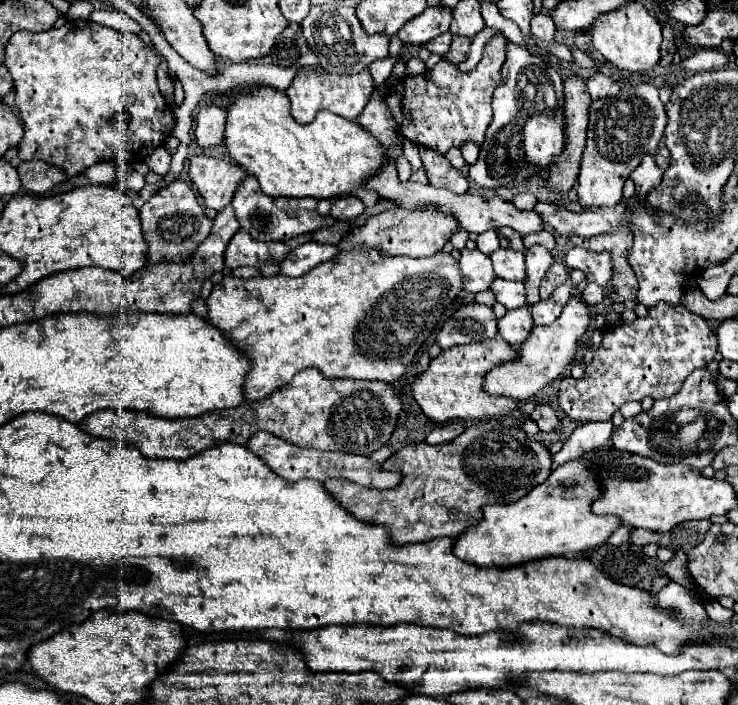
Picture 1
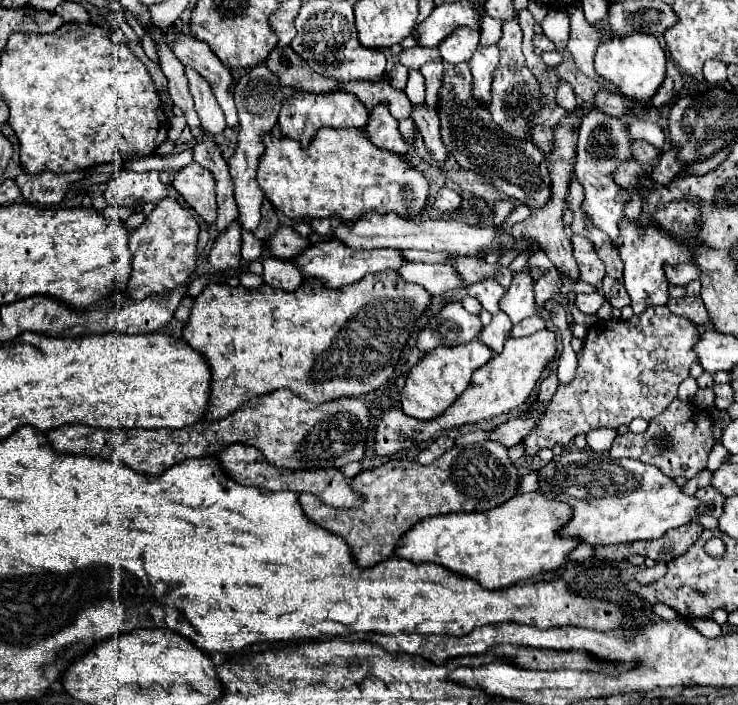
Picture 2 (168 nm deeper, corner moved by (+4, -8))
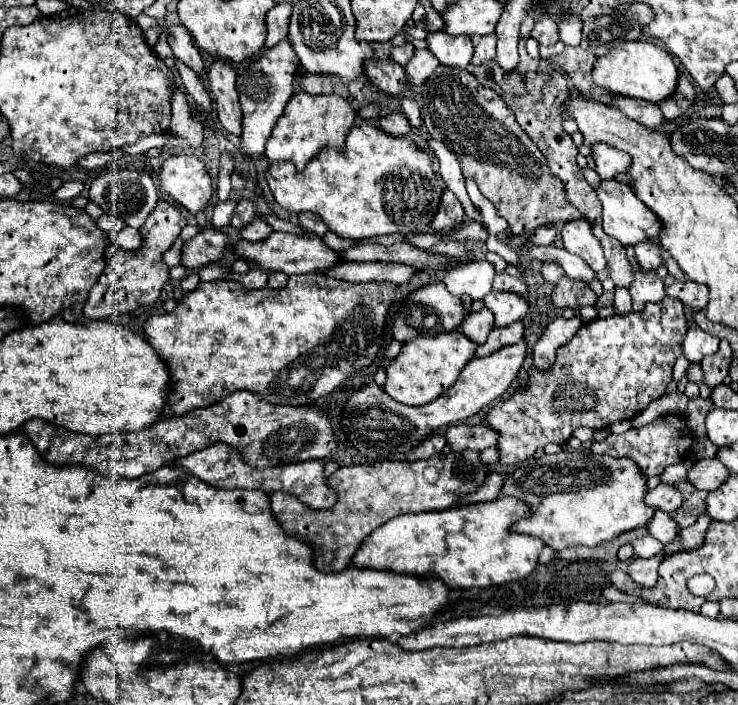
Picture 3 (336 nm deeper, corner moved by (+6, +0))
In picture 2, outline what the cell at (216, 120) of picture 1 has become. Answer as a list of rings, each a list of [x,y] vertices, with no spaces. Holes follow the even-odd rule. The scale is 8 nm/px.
[[[186,68],[186,76],[188,76],[188,82],[190,82],[190,92],[194,96],[194,104],[196,104],[198,116],[200,116],[202,130],[206,134],[212,134],[212,136],[222,134],[222,130],[226,128],[224,112],[220,110],[208,82],[200,74],[196,74],[196,70]]]

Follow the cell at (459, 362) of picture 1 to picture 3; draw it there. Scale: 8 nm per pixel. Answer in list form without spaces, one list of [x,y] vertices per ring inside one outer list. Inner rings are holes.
[[[460,330],[404,342],[400,354],[386,368],[386,382],[382,388],[386,394],[390,394],[390,398],[402,404],[408,404],[408,406],[428,404],[458,380],[458,374],[462,372],[462,368],[474,358],[474,350],[476,350],[476,344],[466,340],[466,336]]]

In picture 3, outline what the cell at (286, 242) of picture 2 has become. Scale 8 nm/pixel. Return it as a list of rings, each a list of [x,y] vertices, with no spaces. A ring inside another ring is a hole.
[[[260,218],[252,220],[248,226],[240,230],[240,236],[250,242],[260,242],[262,238],[268,238],[270,234],[272,234],[272,228],[266,224],[266,220],[260,220]]]

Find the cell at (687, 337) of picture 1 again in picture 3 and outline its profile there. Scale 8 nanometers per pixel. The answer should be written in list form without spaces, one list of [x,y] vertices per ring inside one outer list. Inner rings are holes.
[[[666,296],[658,304],[646,304],[638,314],[614,314],[610,318],[596,318],[594,322],[582,324],[574,338],[556,350],[556,362],[548,370],[528,370],[528,380],[522,384],[508,400],[494,404],[484,416],[484,424],[498,432],[498,462],[506,466],[516,466],[528,460],[538,448],[546,444],[564,444],[572,432],[580,426],[592,430],[608,428],[618,420],[632,420],[634,414],[640,414],[650,402],[658,400],[668,382],[672,380],[674,362],[682,356],[682,334],[686,334],[686,316],[684,304],[676,298]]]

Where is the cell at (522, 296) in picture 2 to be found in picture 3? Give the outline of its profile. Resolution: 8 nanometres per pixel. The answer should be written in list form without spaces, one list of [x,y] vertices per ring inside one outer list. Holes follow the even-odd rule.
[[[490,292],[488,302],[484,298],[484,306],[494,314],[494,326],[504,328],[516,320],[522,320],[528,312],[528,302],[518,294],[502,294]]]

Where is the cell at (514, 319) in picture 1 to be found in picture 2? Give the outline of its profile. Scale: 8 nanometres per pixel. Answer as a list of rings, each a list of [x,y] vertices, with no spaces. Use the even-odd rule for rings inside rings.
[[[500,312],[492,318],[490,326],[486,326],[480,332],[480,340],[494,352],[500,352],[504,348],[504,342],[510,338],[510,332],[512,332],[512,322],[504,312]]]

